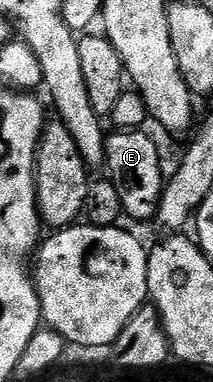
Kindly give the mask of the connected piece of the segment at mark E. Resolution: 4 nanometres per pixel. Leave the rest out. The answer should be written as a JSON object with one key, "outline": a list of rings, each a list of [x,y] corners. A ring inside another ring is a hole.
{"outline":[[[119,129],[111,132],[106,139],[105,176],[120,194],[122,212],[134,221],[153,222],[158,215],[158,204],[164,188],[162,157],[158,145],[142,129]]]}

